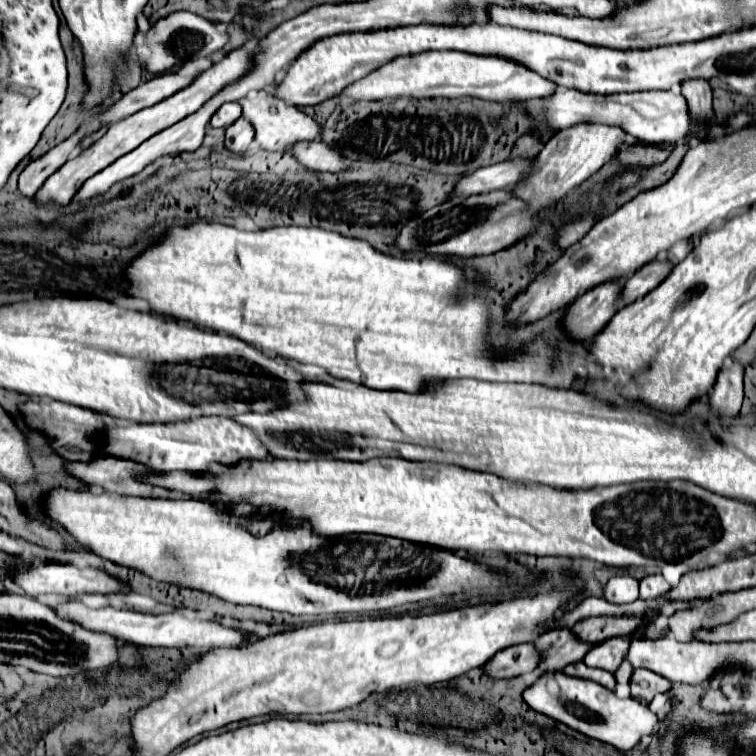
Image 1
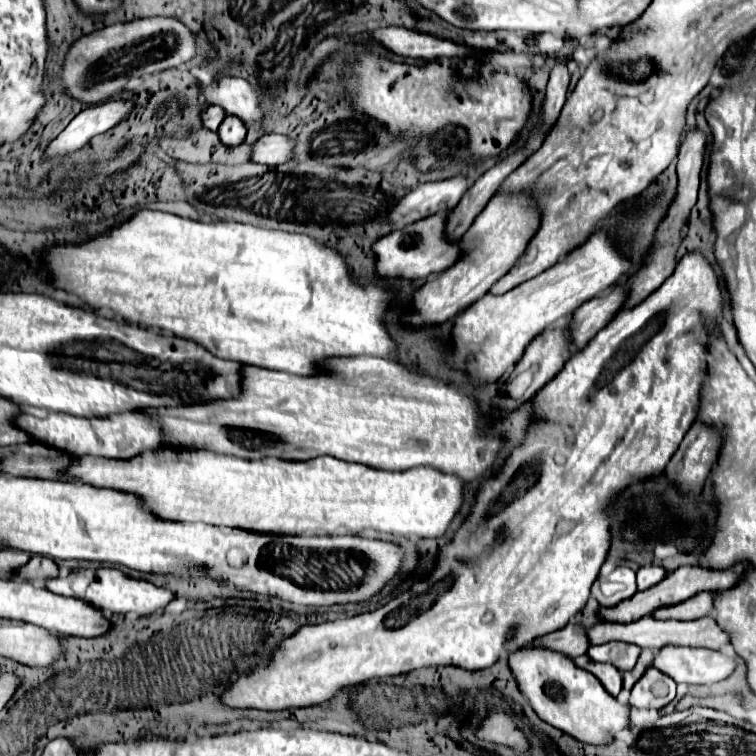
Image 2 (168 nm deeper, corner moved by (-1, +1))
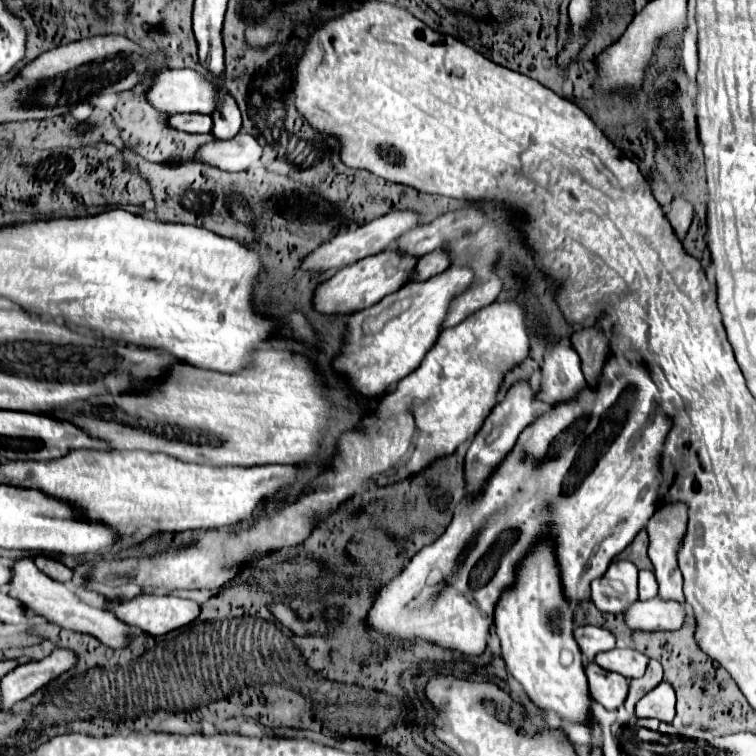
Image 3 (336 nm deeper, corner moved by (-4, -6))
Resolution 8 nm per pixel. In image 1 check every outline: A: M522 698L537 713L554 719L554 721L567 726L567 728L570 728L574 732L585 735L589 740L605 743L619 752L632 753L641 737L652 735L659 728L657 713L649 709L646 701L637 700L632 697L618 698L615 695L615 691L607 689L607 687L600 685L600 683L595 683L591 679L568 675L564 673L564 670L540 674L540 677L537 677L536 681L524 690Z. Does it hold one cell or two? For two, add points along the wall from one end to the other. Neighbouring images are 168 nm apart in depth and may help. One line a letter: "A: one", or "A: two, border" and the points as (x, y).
A: one

